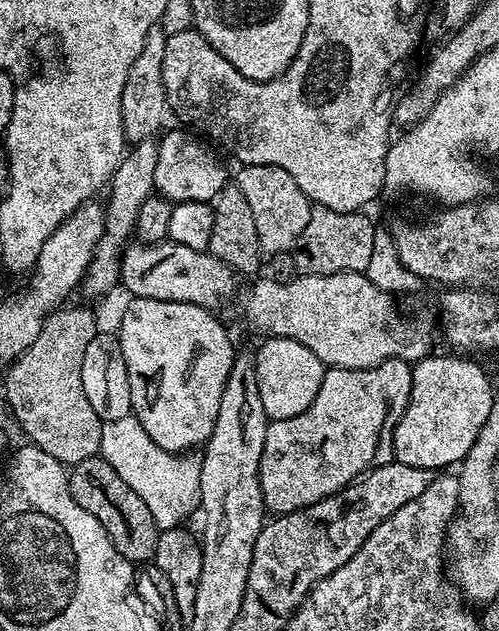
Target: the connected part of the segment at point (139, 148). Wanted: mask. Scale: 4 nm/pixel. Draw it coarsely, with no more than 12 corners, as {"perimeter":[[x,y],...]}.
{"perimeter":[[158,145],[125,153],[106,190],[104,235],[82,290],[100,298],[120,281],[138,208],[154,194]]}

